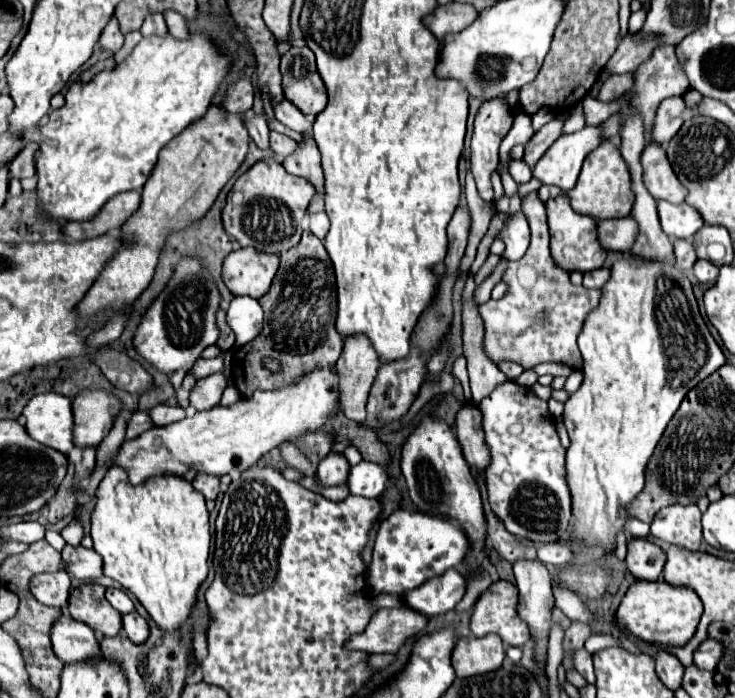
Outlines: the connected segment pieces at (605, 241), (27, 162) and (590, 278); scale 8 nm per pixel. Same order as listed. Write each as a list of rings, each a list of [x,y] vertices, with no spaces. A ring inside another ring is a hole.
[[[631,216],[597,222],[597,238],[607,252],[629,252],[635,242],[635,232],[637,228]]]
[[[35,142],[25,144],[25,148],[9,164],[9,176],[15,176],[19,180],[35,176],[35,152],[37,150],[39,150],[39,144]]]
[[[597,268],[597,270],[591,270],[591,272],[585,272],[583,274],[583,286],[585,288],[603,288],[603,284],[609,280],[609,270],[607,268]]]

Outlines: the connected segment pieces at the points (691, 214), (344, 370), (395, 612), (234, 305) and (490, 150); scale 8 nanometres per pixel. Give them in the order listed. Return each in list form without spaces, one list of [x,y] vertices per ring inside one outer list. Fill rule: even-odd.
[[[657,202],[659,208],[659,220],[661,220],[661,228],[663,232],[675,240],[675,238],[683,238],[689,240],[705,222],[699,216],[699,212],[695,212],[695,208],[691,208],[689,204],[671,204],[671,202]]]
[[[357,334],[345,338],[337,372],[341,376],[341,408],[347,418],[355,422],[367,418],[365,404],[379,366],[379,356],[367,336]]]
[[[409,606],[401,608],[381,608],[373,614],[365,632],[355,634],[345,648],[347,650],[363,650],[369,654],[395,654],[409,638],[425,630],[429,616],[411,610]]]
[[[235,296],[227,308],[227,324],[235,332],[235,348],[259,336],[263,326],[263,310],[251,296]]]
[[[497,96],[497,98],[485,100],[481,104],[481,108],[477,110],[475,124],[473,124],[473,138],[471,138],[471,174],[475,178],[479,196],[485,202],[493,200],[493,186],[491,186],[489,176],[499,164],[499,144],[507,136],[507,132],[511,130],[511,124],[513,124],[513,112],[507,104],[507,96]]]

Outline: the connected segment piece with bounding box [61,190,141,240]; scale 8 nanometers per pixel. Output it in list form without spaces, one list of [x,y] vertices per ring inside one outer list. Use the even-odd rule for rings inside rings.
[[[123,192],[115,198],[111,198],[93,220],[87,222],[65,222],[61,232],[65,238],[71,240],[87,240],[101,236],[105,232],[117,230],[125,224],[125,220],[139,208],[141,194],[139,192]]]

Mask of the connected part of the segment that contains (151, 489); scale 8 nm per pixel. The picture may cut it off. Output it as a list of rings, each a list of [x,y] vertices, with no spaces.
[[[113,466],[101,480],[95,496],[97,504],[91,514],[91,538],[95,552],[103,558],[103,574],[117,580],[123,588],[131,590],[145,606],[149,616],[159,624],[159,628],[173,632],[189,618],[195,606],[197,588],[207,578],[209,570],[207,560],[211,532],[203,494],[195,492],[189,480],[175,474],[159,474],[139,486],[131,486],[127,470]]]

